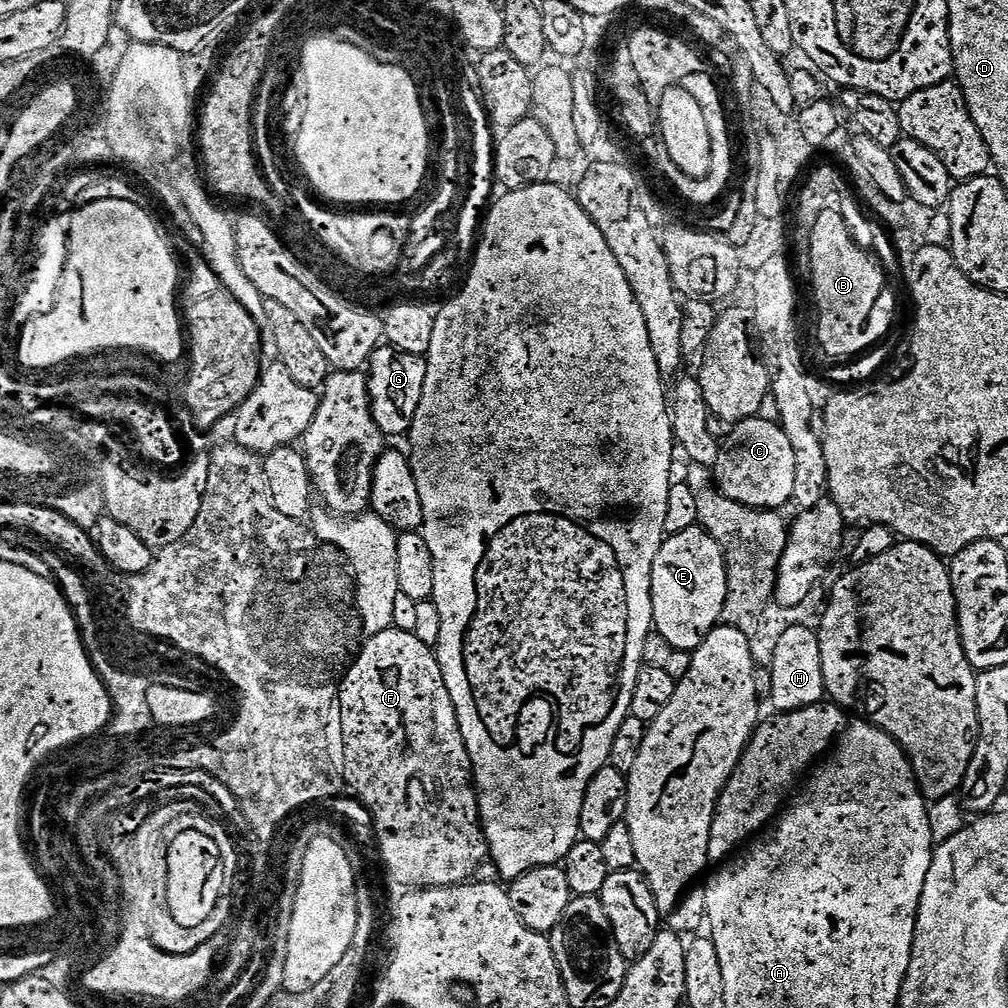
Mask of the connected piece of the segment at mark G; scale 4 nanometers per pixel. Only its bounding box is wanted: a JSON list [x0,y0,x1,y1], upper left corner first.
[366,346,428,437]

